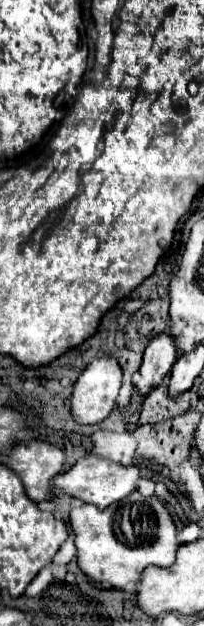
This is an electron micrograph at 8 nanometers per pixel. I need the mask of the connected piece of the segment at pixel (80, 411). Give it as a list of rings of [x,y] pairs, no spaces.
[[[113,357],[95,359],[77,379],[71,397],[71,415],[79,425],[101,423],[115,407],[121,389],[121,367]]]

